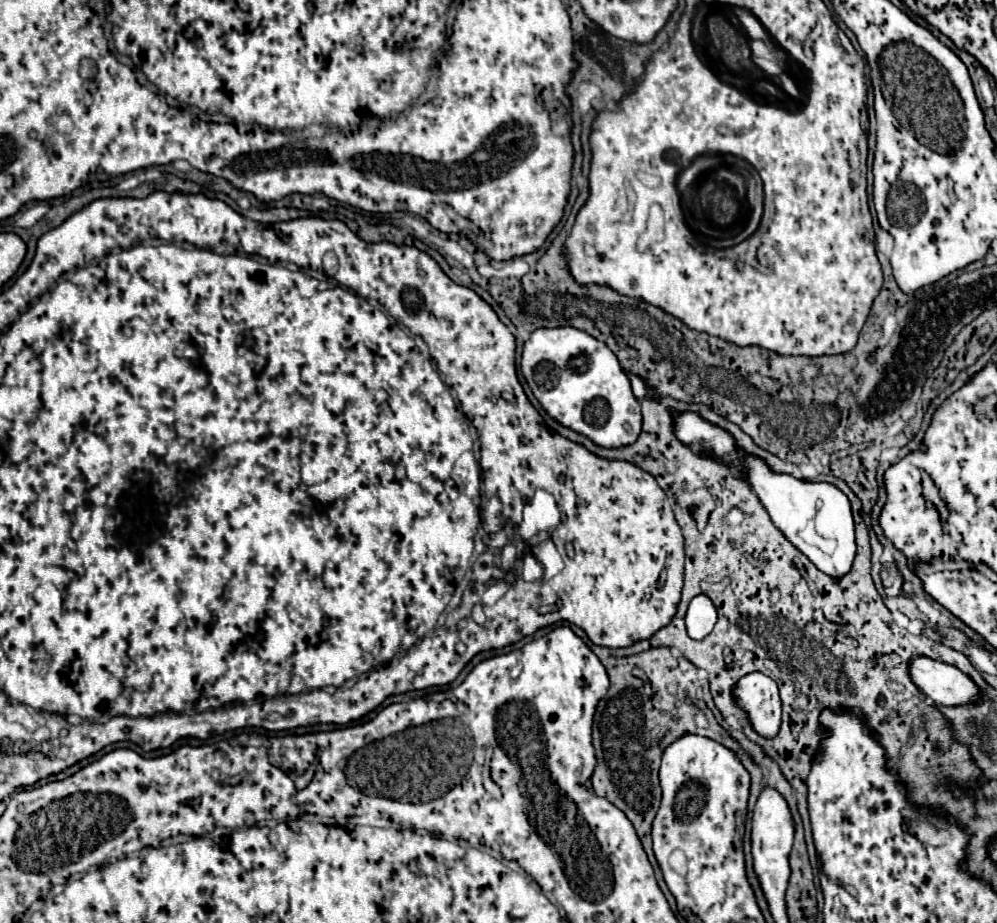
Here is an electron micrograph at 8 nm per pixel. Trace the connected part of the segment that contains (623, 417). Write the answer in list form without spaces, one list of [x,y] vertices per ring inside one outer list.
[[[561,326],[531,332],[523,346],[521,374],[551,418],[587,436],[597,446],[621,448],[639,438],[641,406],[633,396],[629,376],[607,346],[583,330]]]

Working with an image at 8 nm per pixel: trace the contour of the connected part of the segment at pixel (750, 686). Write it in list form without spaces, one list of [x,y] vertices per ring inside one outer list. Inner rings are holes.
[[[761,672],[745,674],[733,688],[735,706],[739,706],[753,730],[763,738],[775,738],[781,726],[782,702],[775,680]]]

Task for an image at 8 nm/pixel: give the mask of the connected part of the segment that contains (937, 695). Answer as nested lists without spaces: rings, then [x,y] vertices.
[[[917,656],[909,662],[911,682],[935,704],[959,706],[979,700],[979,688],[959,668],[945,662]]]

